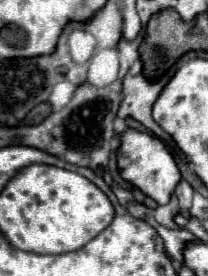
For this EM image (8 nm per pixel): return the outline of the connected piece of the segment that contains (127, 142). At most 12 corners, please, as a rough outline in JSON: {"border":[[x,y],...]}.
{"border":[[133,128],[117,152],[121,176],[167,204],[181,172],[157,136]]}

